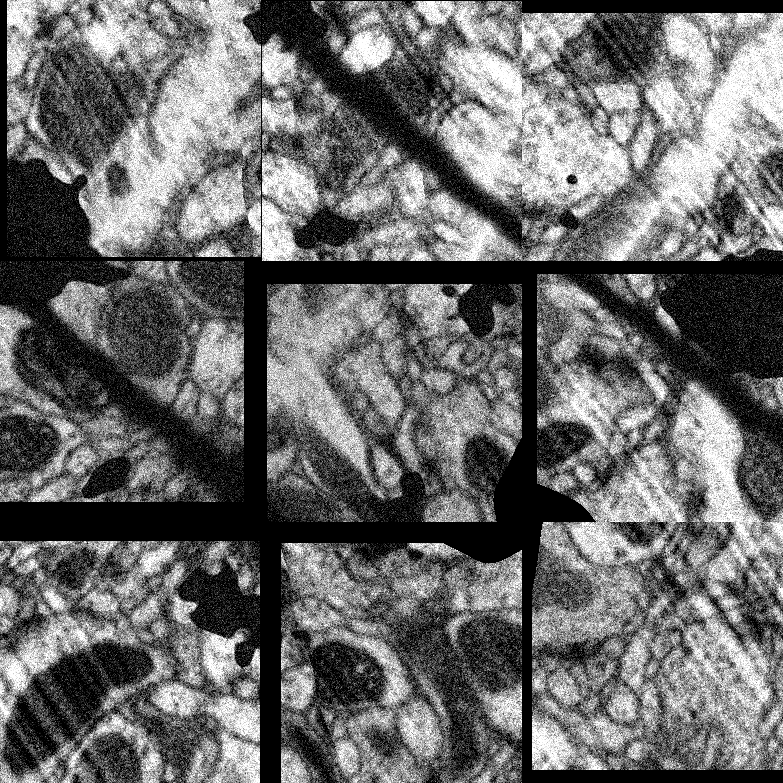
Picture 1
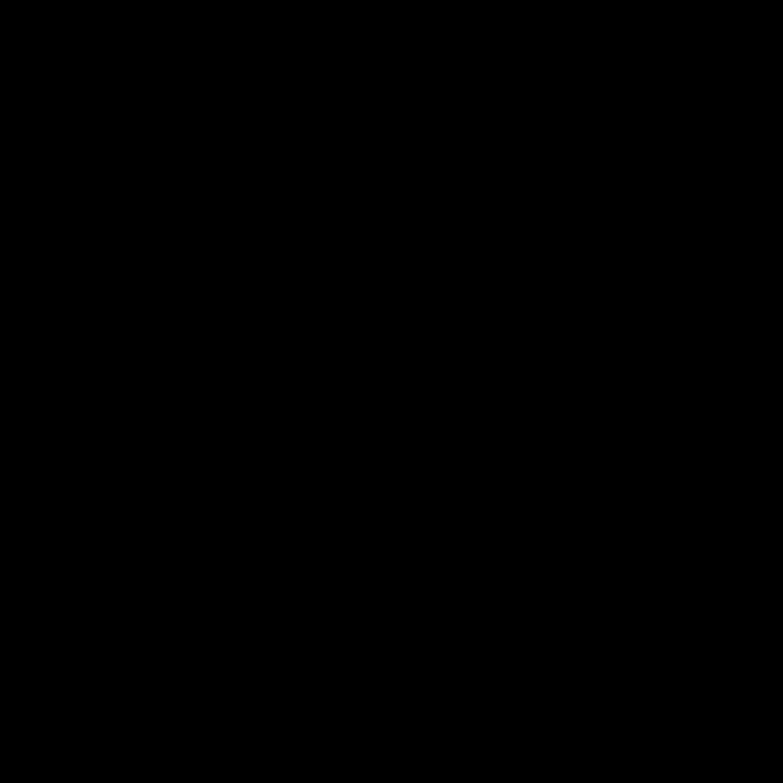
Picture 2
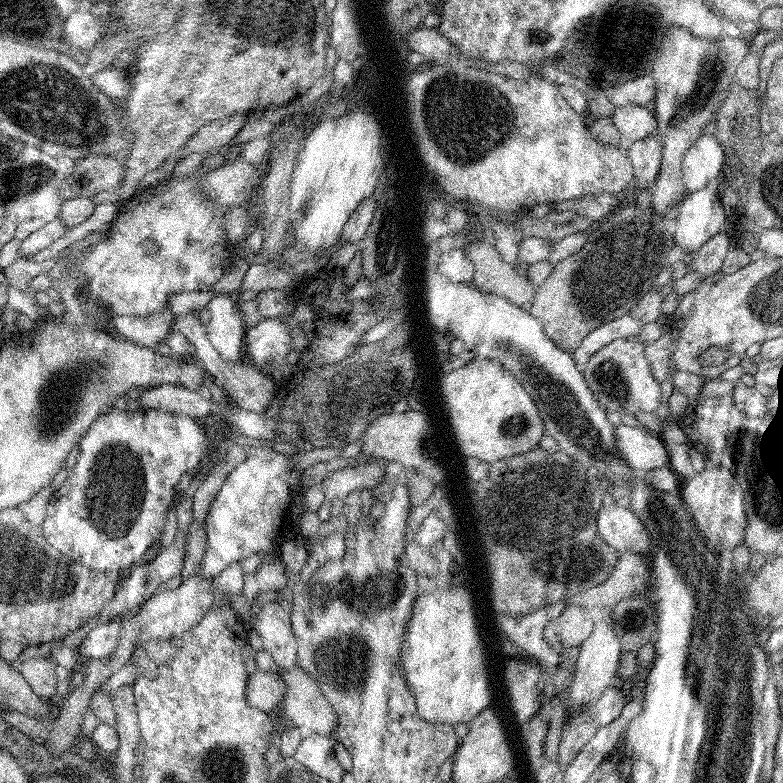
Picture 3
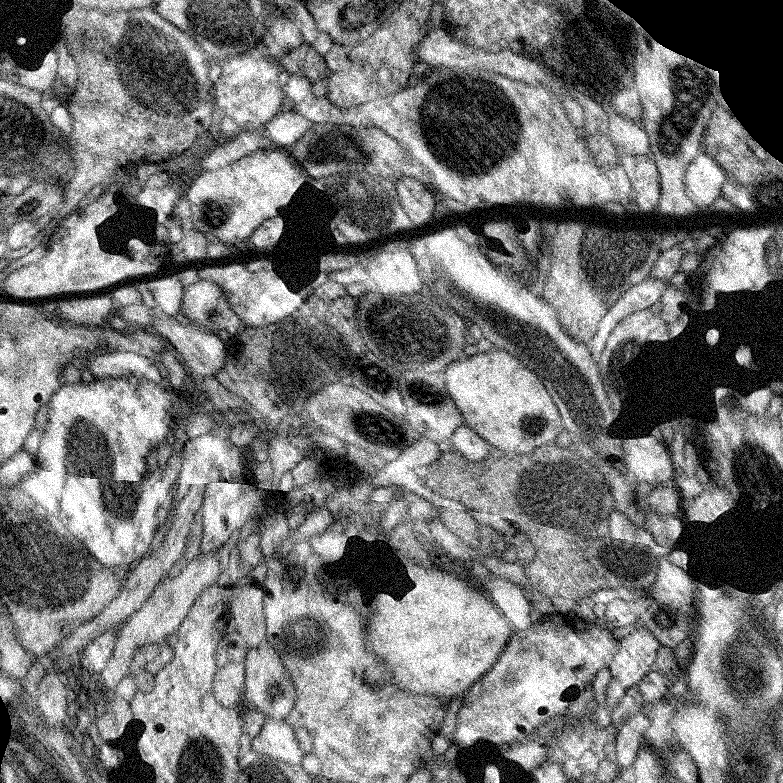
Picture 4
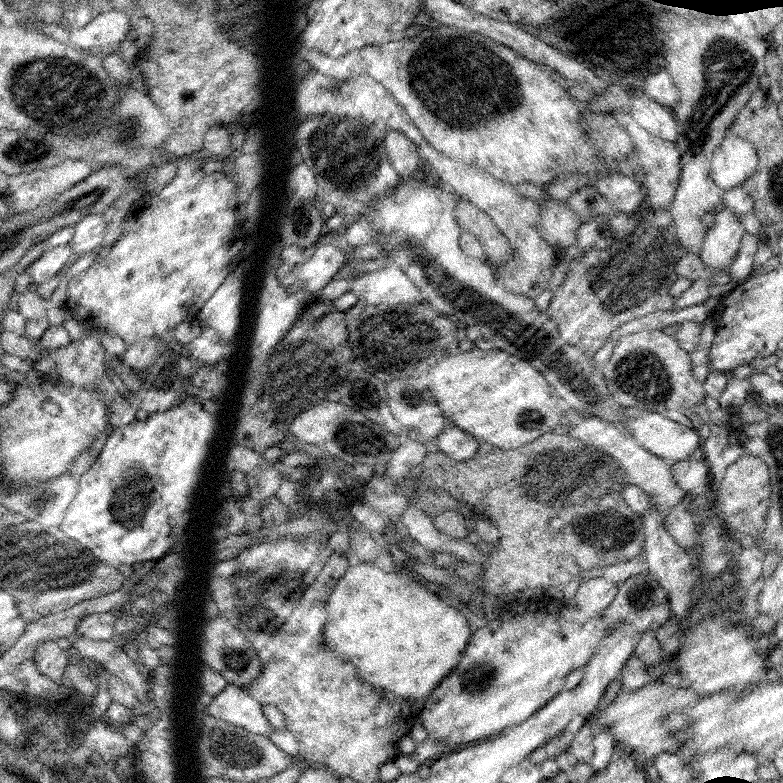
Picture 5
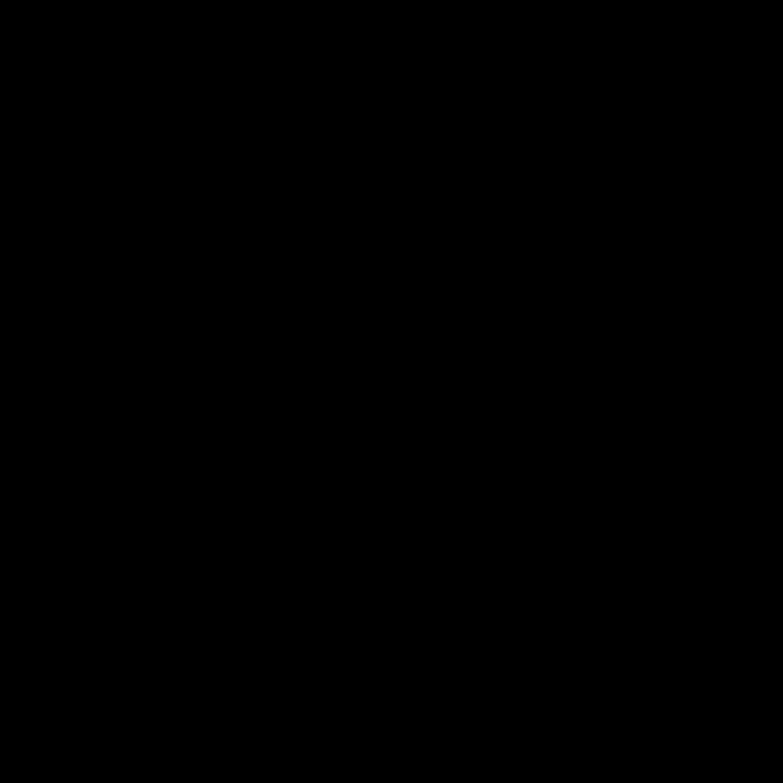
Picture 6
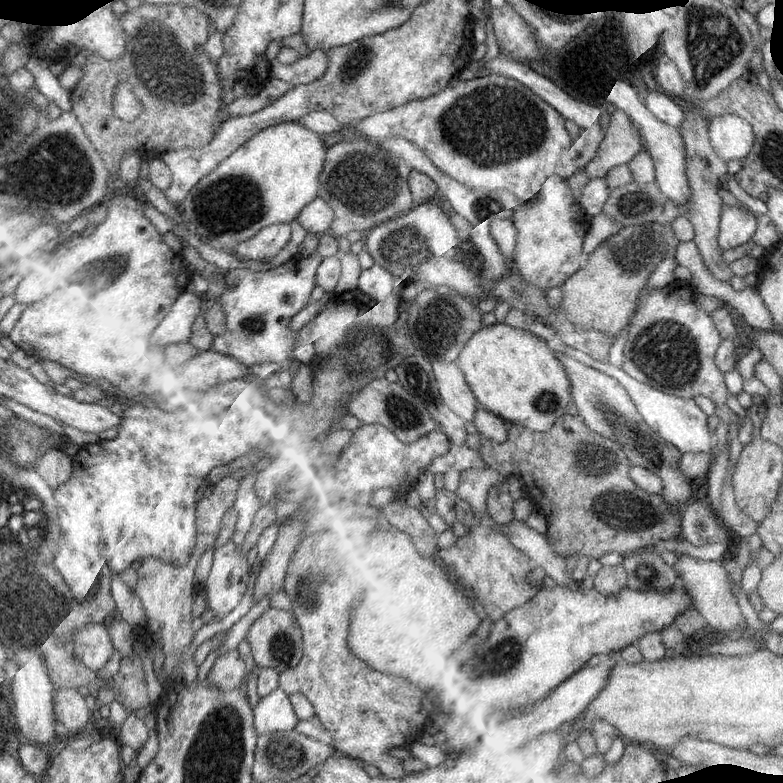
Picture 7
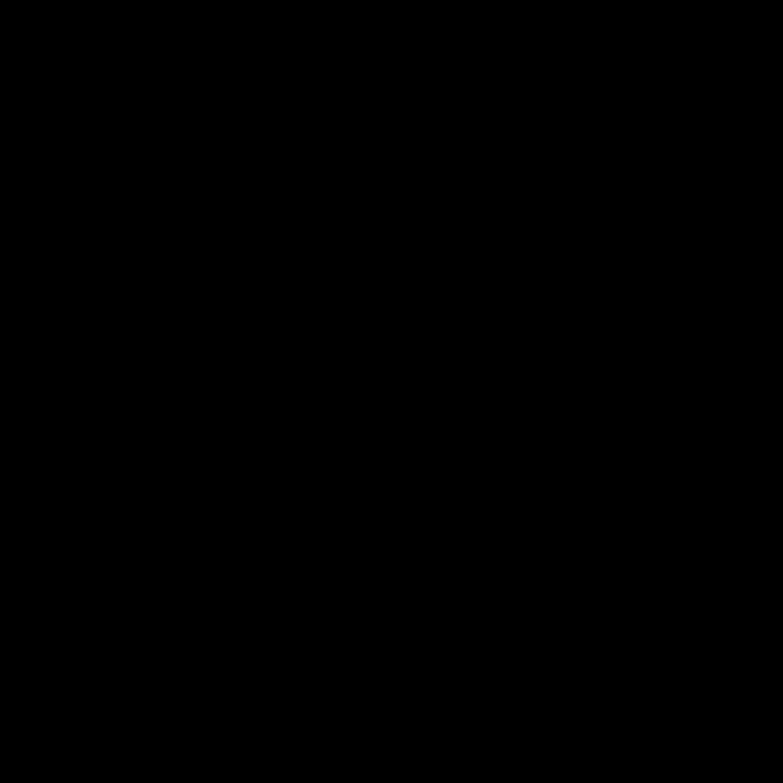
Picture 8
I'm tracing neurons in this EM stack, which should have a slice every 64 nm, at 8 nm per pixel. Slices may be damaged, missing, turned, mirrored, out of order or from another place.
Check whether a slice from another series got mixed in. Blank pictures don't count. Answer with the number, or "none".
none

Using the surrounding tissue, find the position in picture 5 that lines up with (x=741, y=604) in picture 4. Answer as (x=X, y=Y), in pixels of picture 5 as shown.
(x=731, y=573)

